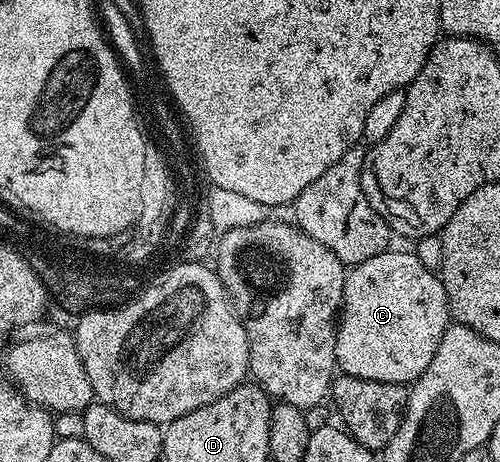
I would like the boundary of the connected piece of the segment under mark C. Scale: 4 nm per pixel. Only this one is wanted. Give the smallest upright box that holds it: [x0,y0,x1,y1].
[336,250,449,385]

